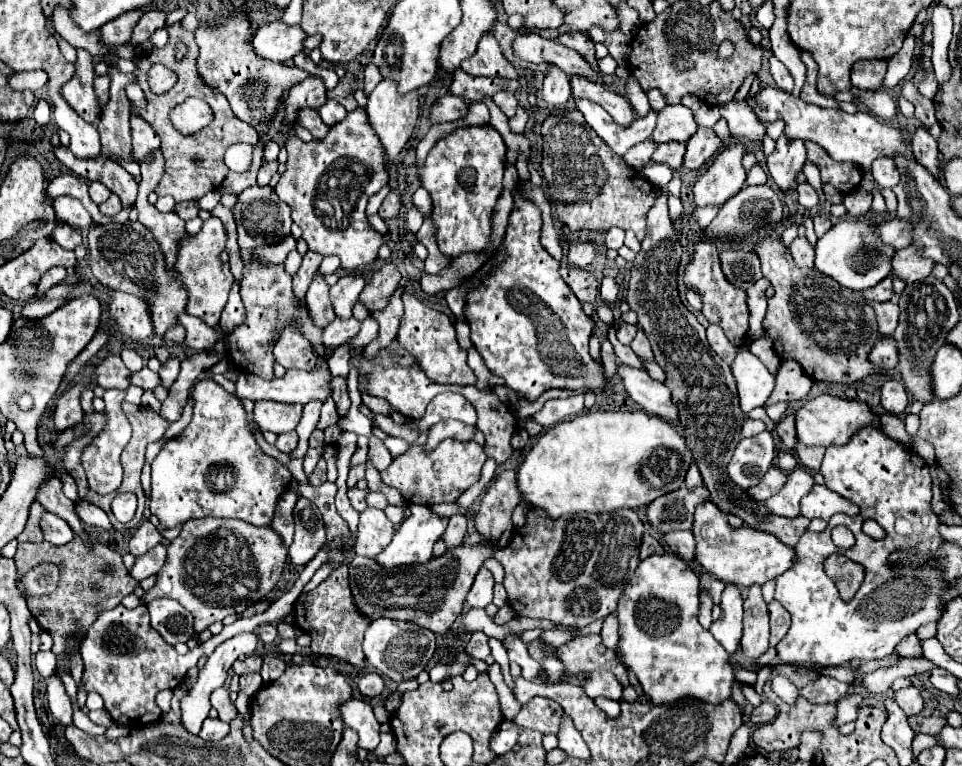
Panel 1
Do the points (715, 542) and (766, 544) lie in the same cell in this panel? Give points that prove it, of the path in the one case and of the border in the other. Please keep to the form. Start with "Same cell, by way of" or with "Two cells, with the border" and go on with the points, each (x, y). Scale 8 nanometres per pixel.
Same cell, by way of (740, 547)

